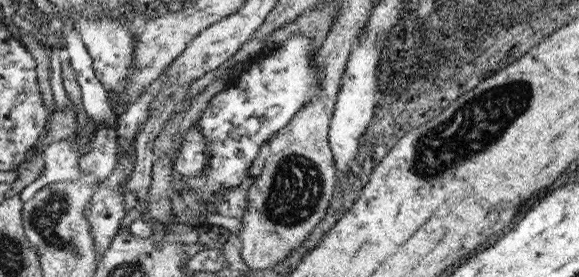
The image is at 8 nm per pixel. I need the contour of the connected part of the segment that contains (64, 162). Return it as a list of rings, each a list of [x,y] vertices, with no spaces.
[[[65,138],[50,144],[44,149],[44,167],[40,177],[25,187],[19,197],[21,201],[29,201],[35,193],[49,183],[70,181],[79,177],[79,152],[75,152],[75,140]]]

